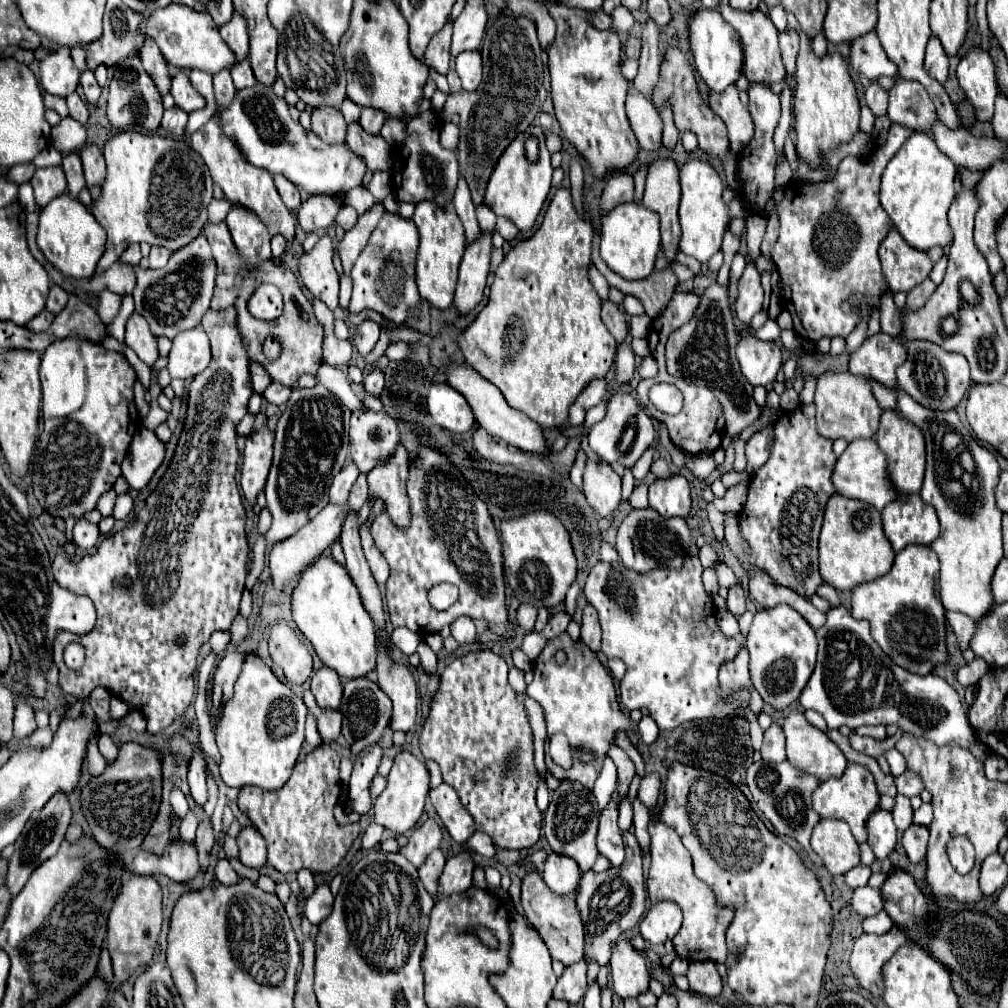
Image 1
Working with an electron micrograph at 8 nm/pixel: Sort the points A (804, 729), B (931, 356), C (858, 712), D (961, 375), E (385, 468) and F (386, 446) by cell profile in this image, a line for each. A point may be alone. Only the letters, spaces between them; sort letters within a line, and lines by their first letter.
A
B D
C
E
F

